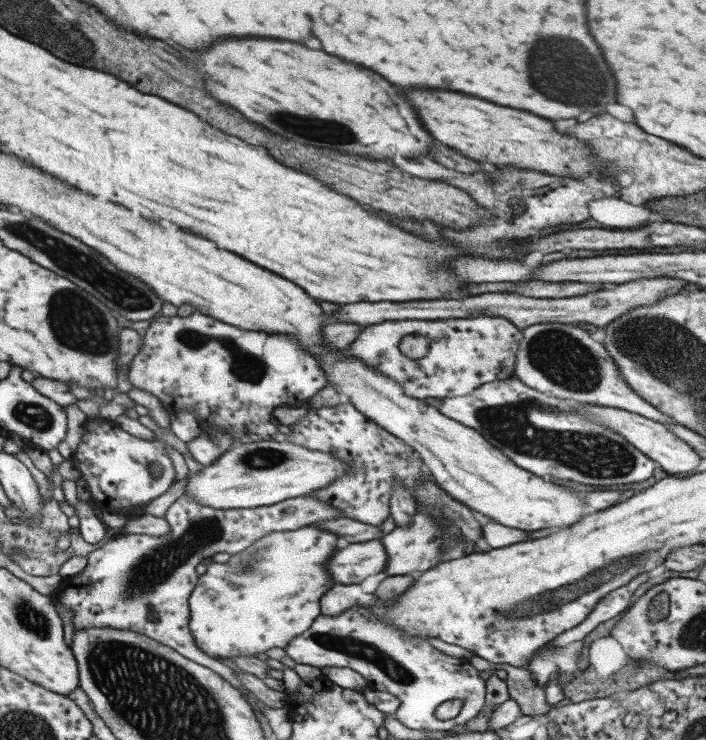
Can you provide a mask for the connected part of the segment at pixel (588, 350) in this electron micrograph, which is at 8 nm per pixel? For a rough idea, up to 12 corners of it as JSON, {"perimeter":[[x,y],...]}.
{"perimeter":[[575,324],[521,332],[513,376],[573,404],[677,424]]}

